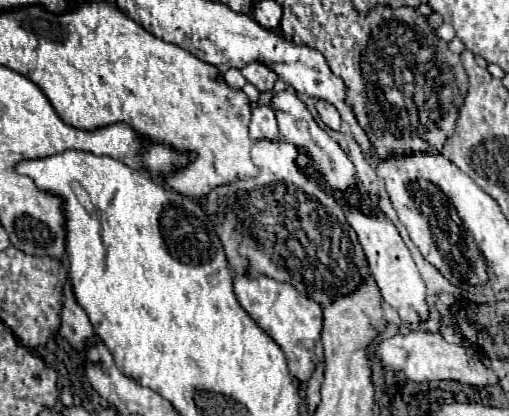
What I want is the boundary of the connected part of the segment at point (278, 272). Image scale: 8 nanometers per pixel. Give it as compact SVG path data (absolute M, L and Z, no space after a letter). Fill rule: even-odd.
M257 141L253 143L251 157L261 169L259 177L217 187L205 201L229 265L237 273L263 273L291 283L321 307L339 295L351 293L367 275L367 269L363 265L365 253L355 231L347 225L341 205L321 189L317 179L307 179L297 169L295 145Z

